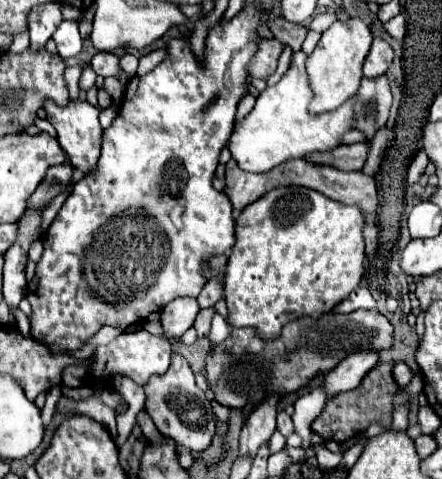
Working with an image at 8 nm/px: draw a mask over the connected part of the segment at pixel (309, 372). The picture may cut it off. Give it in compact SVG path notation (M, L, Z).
M356 310L350 314L326 312L318 320L306 316L306 318L288 322L282 328L282 334L272 340L262 340L254 328L232 328L230 336L208 352L204 374L206 374L208 388L212 390L214 402L228 408L256 408L262 402L266 402L266 398L272 394L286 396L304 388L318 372L322 374L330 372L330 368L336 368L352 352L366 350L366 348L374 348L382 352L382 350L388 350L390 344L392 344L392 324L378 310Z

